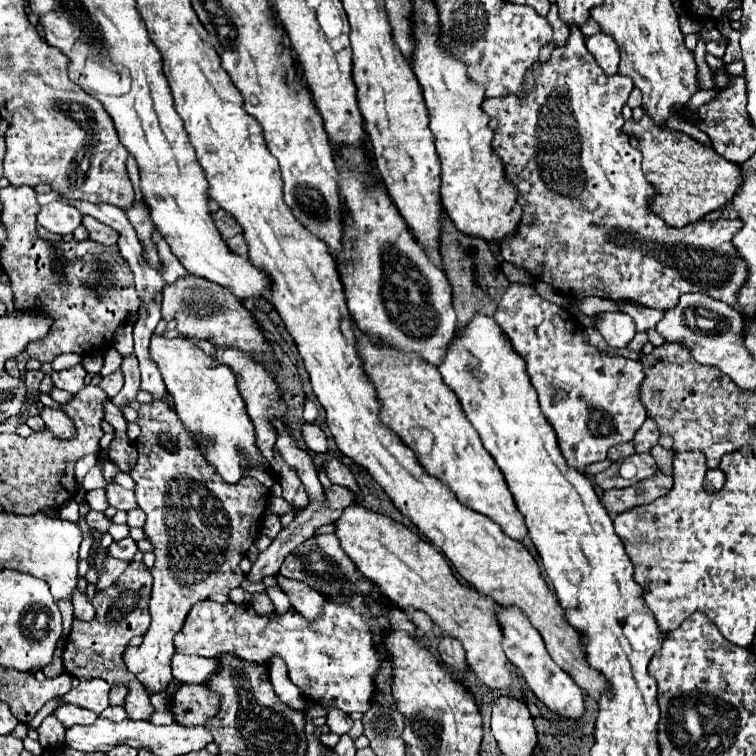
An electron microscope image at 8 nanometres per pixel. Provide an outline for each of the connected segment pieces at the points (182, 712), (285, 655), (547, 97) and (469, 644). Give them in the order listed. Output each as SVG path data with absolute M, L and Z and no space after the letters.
M179 683L177 693L171 697L171 713L177 725L193 727L205 725L219 711L219 697L205 685Z
M209 599L199 601L189 611L183 629L175 635L175 651L201 657L233 653L263 667L269 667L273 657L281 657L287 663L289 679L299 687L305 699L313 703L323 703L325 707L335 707L347 715L351 715L353 711L365 713L371 707L371 699L375 695L375 675L379 671L379 653L373 643L371 627L363 619L363 615L357 611L349 611L349 607L341 607L339 603L329 603L329 599L313 621L301 617L293 607L289 607L285 613L277 613L275 609L271 615L259 615L253 605L215 603Z
M571 27L567 43L555 47L549 61L537 61L529 67L527 75L527 95L505 95L483 101L483 111L491 117L491 129L495 131L493 149L503 159L507 177L519 189L517 199L523 207L517 235L501 243L503 259L529 269L537 281L551 283L561 295L573 301L601 297L667 311L679 303L683 293L705 293L741 311L737 291L749 277L749 271L731 239L743 223L741 219L701 219L677 229L667 225L651 209L655 187L641 171L641 151L633 149L629 137L621 131L625 123L621 107L627 103L633 81L619 73L605 75L587 51L579 27Z
M351 503L335 521L341 549L351 557L357 569L371 579L379 589L401 609L421 609L441 629L463 643L467 663L475 675L491 689L501 689L511 683L509 661L501 649L501 627L493 615L495 601L481 595L469 585L457 583L447 559L411 529L393 519L369 511L359 503Z

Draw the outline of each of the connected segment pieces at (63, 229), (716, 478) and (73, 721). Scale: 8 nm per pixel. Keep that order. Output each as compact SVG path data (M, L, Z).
M55 201L41 207L37 215L37 223L43 225L51 233L67 235L67 233L73 233L81 225L81 213L71 205Z
M711 469L705 477L705 489L707 491L715 491L715 489L721 489L723 485L723 475L719 469Z
M61 705L55 711L55 717L65 725L65 727L73 727L73 725L91 725L93 721L97 721L97 715L89 709L81 709L75 705Z

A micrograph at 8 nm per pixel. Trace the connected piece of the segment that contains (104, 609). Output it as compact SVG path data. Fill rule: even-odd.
M129 563L129 567L119 575L119 579L103 589L97 591L95 597L91 599L93 607L95 607L95 617L87 623L75 623L73 621L73 629L69 633L69 639L65 643L65 651L63 651L63 669L67 675L79 679L79 681L87 681L87 679L105 679L109 685L125 685L129 687L129 695L125 697L125 711L129 719L149 719L151 713L155 711L149 695L145 693L145 687L141 687L141 683L127 671L125 661L123 661L123 651L129 645L129 641L137 635L143 635L149 629L149 599L151 599L151 571L143 565L143 563Z

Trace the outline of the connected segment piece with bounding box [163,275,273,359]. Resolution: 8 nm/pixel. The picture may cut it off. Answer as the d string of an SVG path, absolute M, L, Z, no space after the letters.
M189 275L189 277L179 279L175 285L167 285L165 295L163 295L163 319L171 321L171 317L177 321L177 331L193 339L205 339L219 345L231 345L231 347L251 353L257 359L261 355L273 355L271 345L265 341L263 331L257 319L253 317L253 313L247 311L233 293L229 293L227 289L207 279Z

